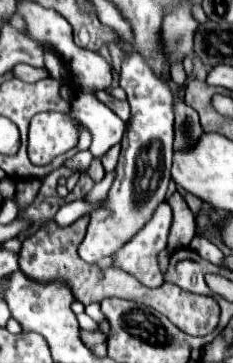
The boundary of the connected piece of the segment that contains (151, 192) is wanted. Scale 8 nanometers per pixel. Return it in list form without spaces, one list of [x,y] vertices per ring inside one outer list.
[[[132,51],[122,63],[120,71],[120,87],[128,95],[130,103],[130,121],[126,125],[126,133],[122,137],[122,153],[116,167],[114,183],[106,195],[106,211],[96,209],[90,213],[88,231],[78,247],[78,255],[94,265],[100,259],[114,255],[146,221],[150,221],[156,207],[166,199],[166,189],[170,181],[170,165],[172,165],[172,139],[174,139],[174,95],[166,83],[162,83],[146,61]]]

